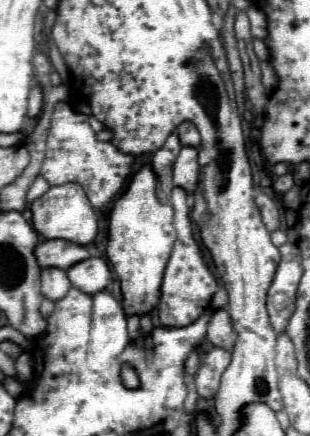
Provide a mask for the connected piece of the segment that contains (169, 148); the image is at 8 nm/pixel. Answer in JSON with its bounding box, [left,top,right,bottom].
[151,131,181,191]

